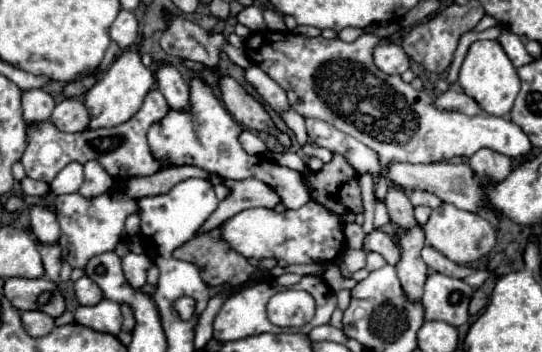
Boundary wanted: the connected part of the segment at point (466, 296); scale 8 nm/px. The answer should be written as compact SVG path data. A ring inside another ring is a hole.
M431 273L425 283L425 293L421 303L425 307L427 321L445 321L453 327L467 323L469 301L475 289L461 279L447 277L441 273Z

